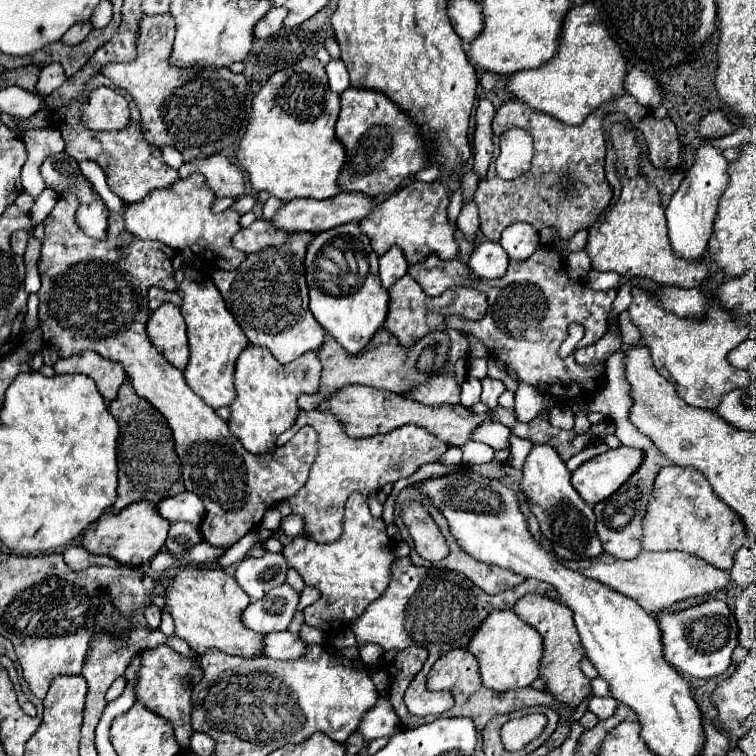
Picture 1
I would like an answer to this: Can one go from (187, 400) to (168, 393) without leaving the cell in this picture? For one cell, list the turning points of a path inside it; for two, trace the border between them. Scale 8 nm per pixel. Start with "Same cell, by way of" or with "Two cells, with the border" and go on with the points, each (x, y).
Same cell, by way of (178, 396)

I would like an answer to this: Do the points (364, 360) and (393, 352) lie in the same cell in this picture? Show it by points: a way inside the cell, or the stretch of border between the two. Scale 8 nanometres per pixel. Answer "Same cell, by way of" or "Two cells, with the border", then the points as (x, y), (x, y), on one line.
Same cell, by way of (379, 353)

